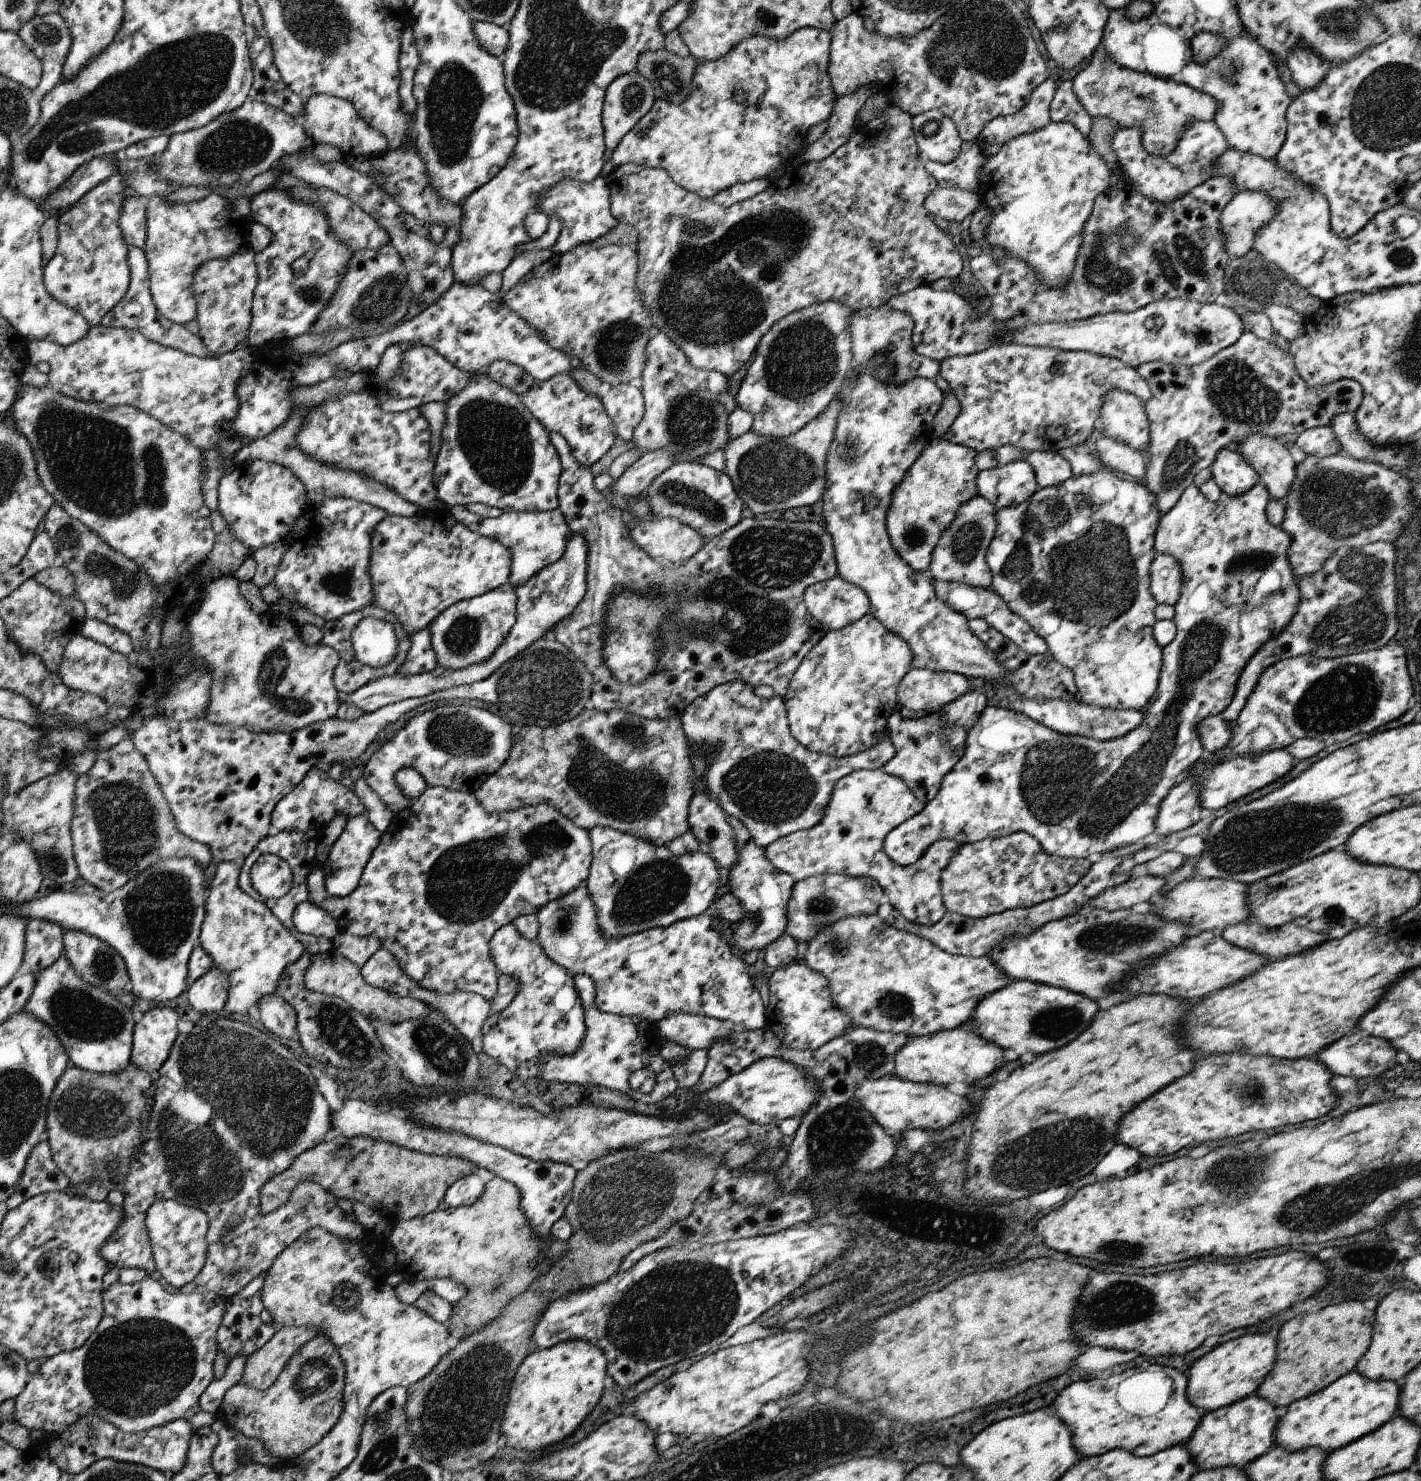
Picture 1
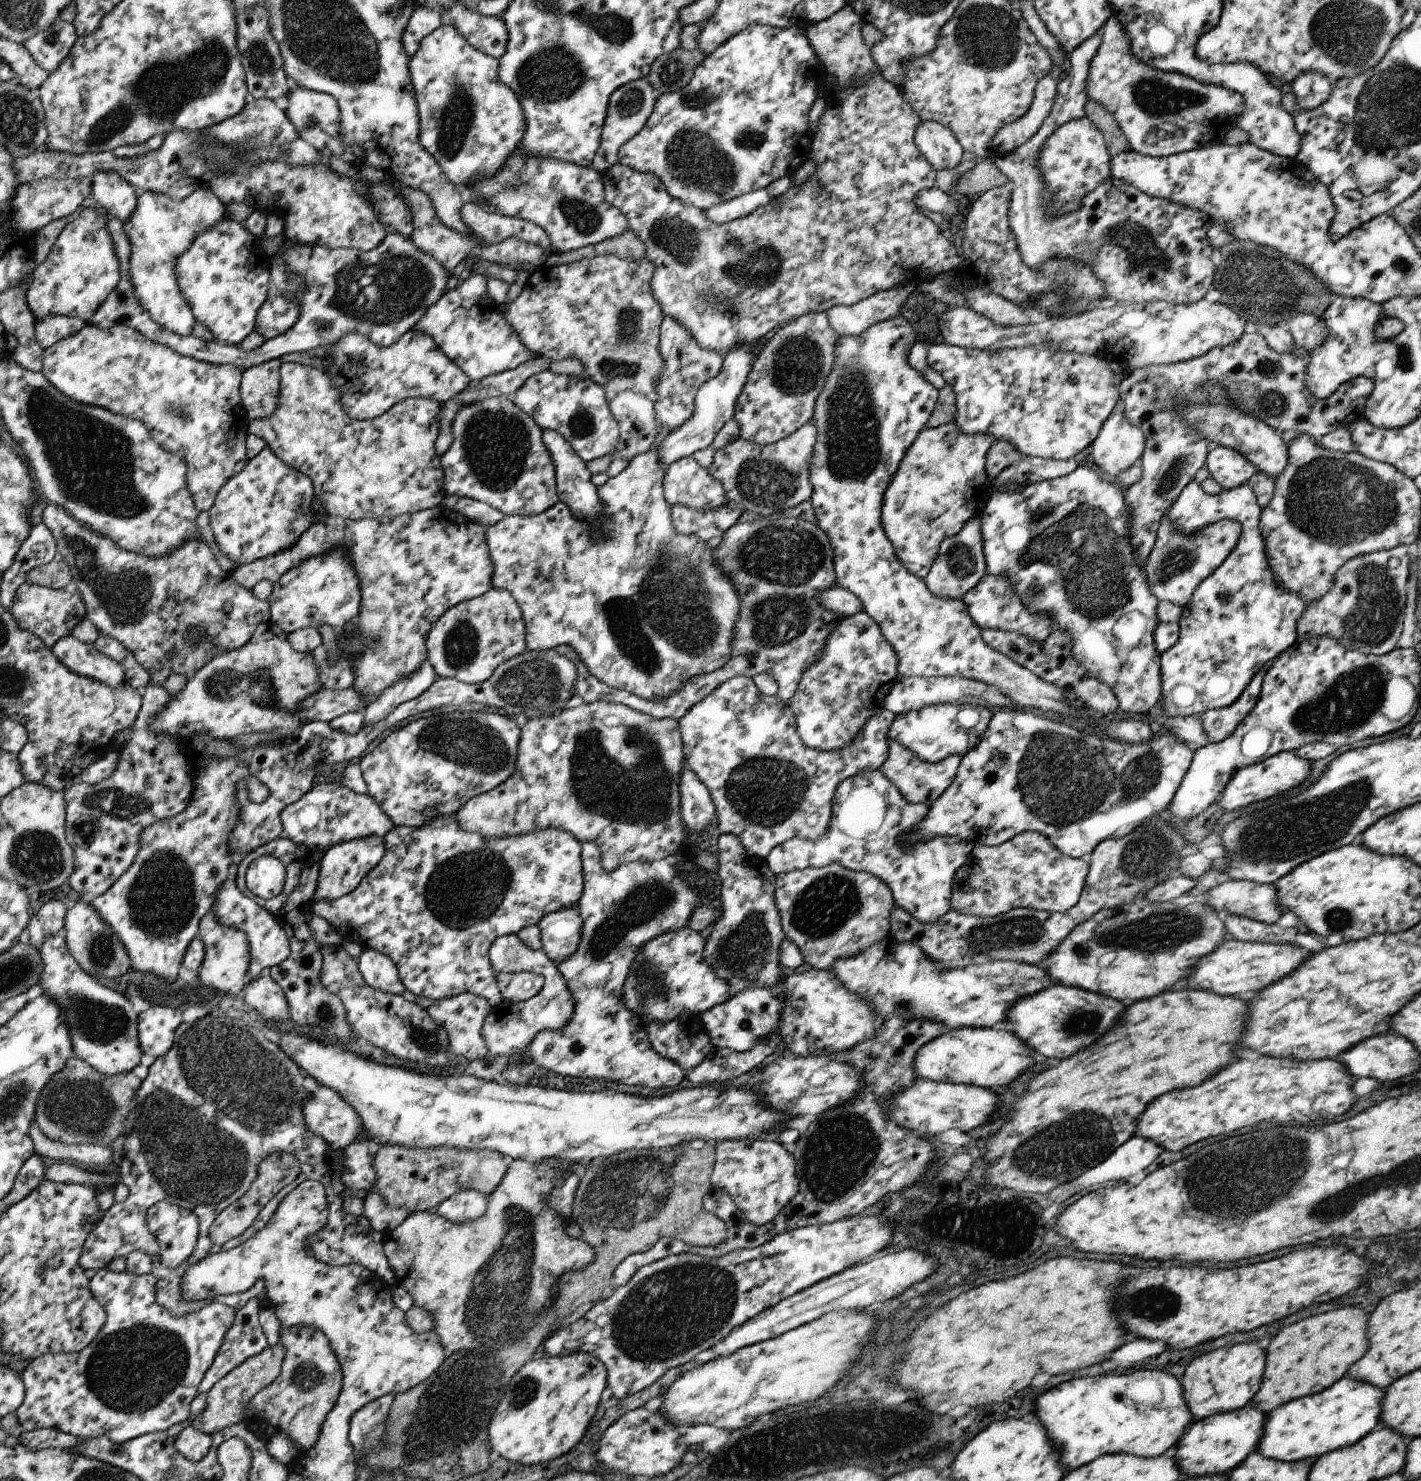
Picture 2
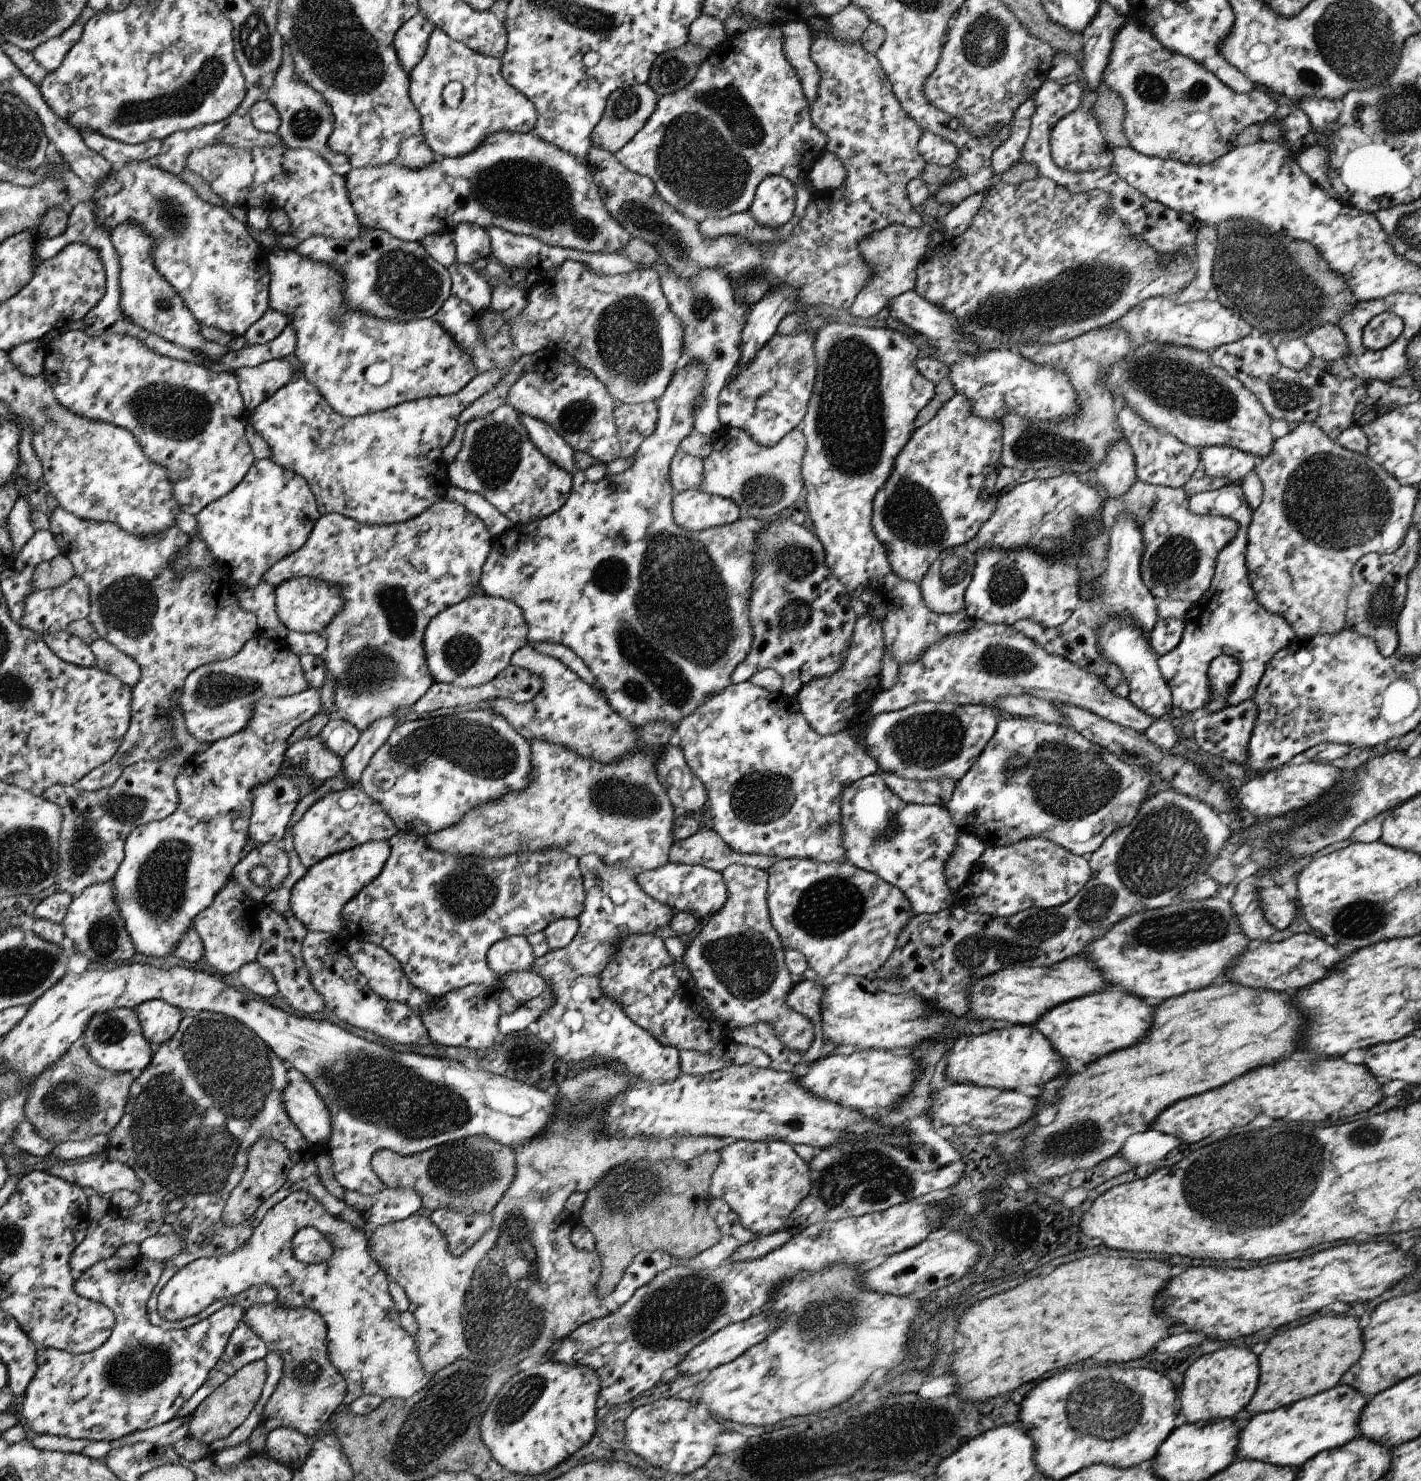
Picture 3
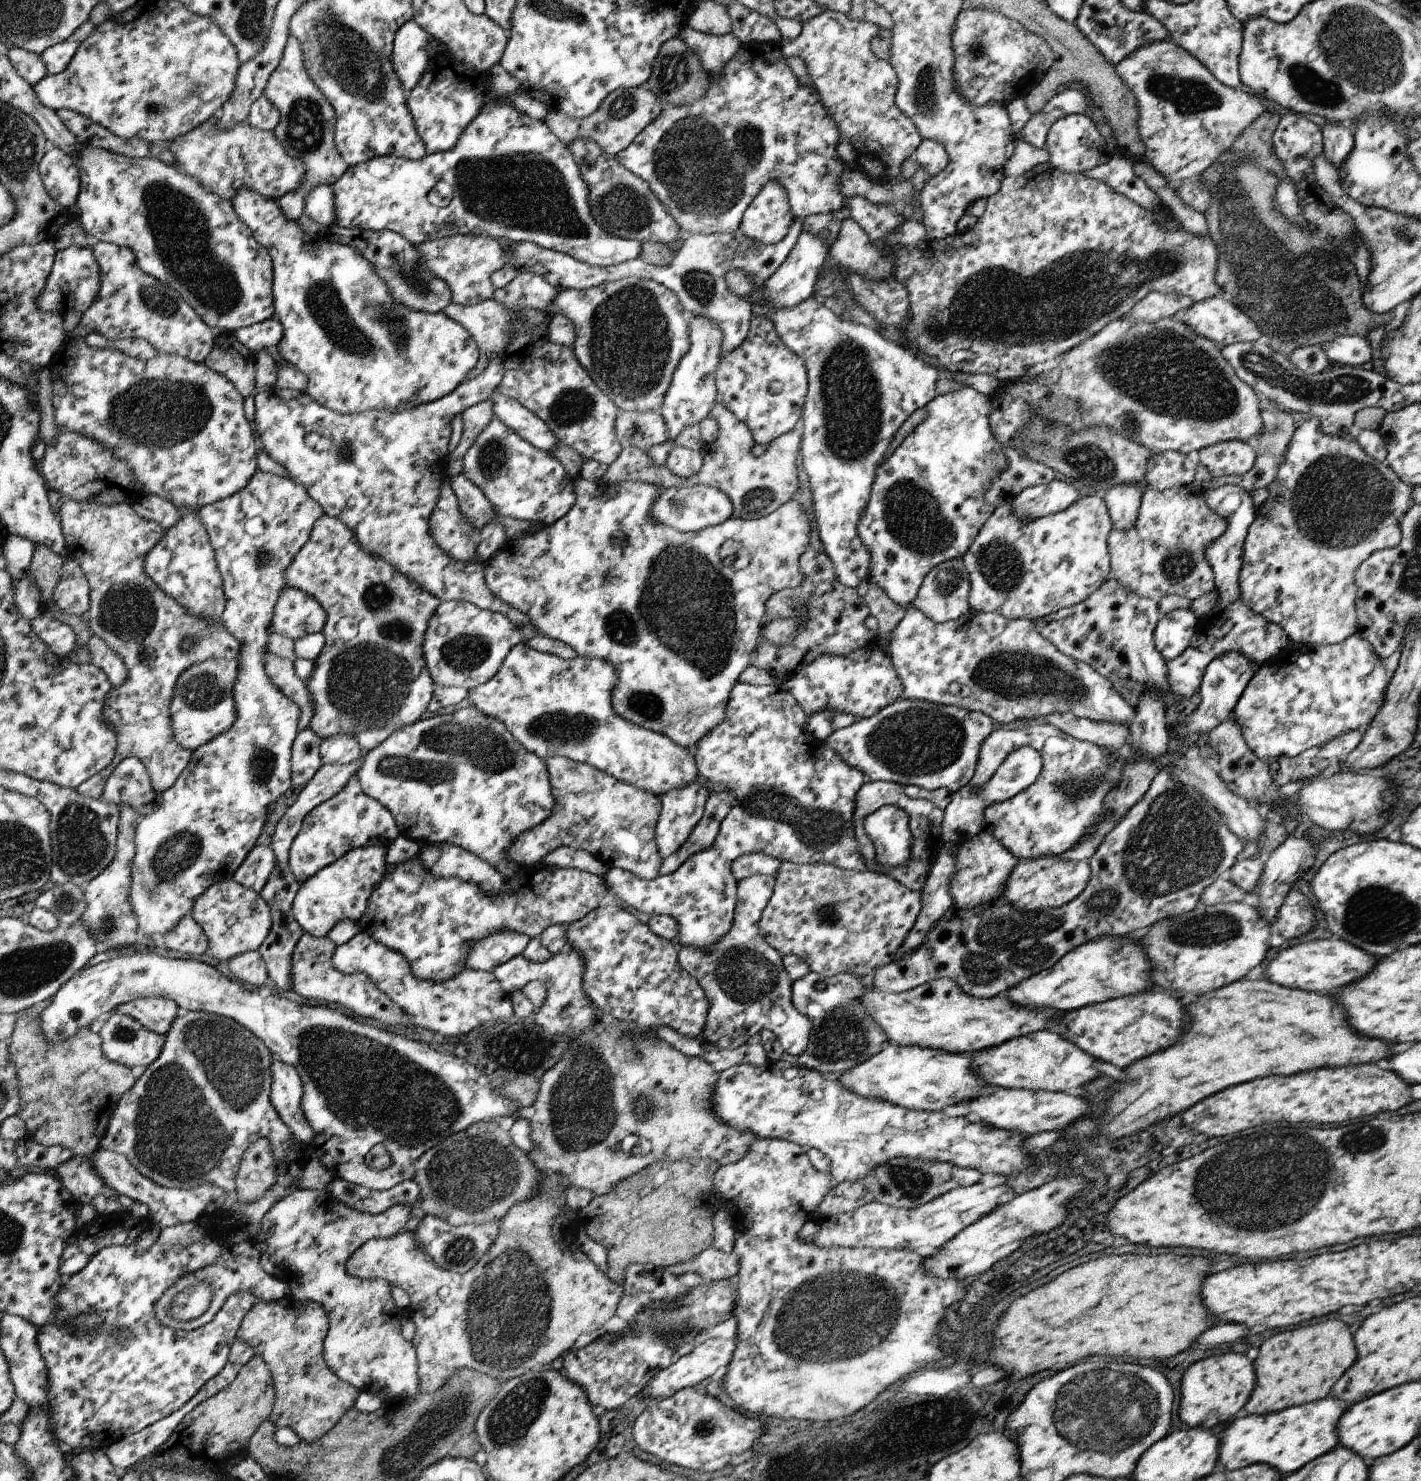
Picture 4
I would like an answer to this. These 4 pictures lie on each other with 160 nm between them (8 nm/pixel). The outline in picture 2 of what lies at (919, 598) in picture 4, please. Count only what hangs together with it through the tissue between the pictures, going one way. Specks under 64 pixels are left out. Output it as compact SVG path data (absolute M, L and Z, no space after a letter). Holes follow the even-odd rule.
M980 516L967 521L957 534L943 539L938 546L935 560L922 578L927 590L942 599L961 599L983 576L985 570L982 538L979 530Z

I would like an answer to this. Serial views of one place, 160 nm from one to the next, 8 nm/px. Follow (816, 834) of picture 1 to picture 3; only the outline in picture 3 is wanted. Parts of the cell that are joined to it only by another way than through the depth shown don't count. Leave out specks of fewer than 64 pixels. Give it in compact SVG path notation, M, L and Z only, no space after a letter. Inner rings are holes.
M875 772L846 786L840 814L845 862L896 886L910 902L915 915L933 914L953 906L953 893L945 882L944 864L956 847L959 830L944 806L903 802L887 788L879 772ZM891 816L895 816L897 833L885 839L880 834L889 826Z

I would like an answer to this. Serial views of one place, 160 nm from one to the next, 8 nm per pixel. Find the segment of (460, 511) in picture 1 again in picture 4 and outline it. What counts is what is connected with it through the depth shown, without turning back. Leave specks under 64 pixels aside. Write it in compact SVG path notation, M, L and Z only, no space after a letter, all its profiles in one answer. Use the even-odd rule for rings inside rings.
M703 316L688 317L690 347L686 355L678 363L677 369L670 381L670 389L666 391L662 406L659 406L659 414L667 430L667 440L651 446L645 454L655 466L665 467L665 458L670 454L673 440L685 430L685 426L699 424L714 408L717 402L717 384L714 382L715 371L721 360L719 344L722 342L721 330L715 322L709 322ZM579 476L575 480L575 505L559 521L551 525L543 525L535 532L529 530L523 538L517 540L505 540L499 552L482 563L485 571L486 586L491 594L505 602L507 606L519 610L521 614L529 616L531 626L535 628L537 635L543 635L551 639L559 640L569 646L576 656L583 658L597 658L609 662L615 668L617 682L611 694L611 703L614 711L628 722L636 726L666 735L679 746L693 749L713 726L723 721L726 714L726 705L730 701L730 694L734 686L738 684L738 678L743 670L751 664L754 650L761 638L762 624L765 619L765 605L771 594L783 588L795 588L801 584L801 570L799 570L799 558L807 550L807 530L811 528L807 524L807 514L801 504L795 500L779 506L774 512L759 519L741 519L730 517L719 525L707 526L698 532L678 532L665 524L659 524L651 518L651 506L661 496L663 488L651 484L651 482L628 481L616 483L614 486L602 481L587 481Z

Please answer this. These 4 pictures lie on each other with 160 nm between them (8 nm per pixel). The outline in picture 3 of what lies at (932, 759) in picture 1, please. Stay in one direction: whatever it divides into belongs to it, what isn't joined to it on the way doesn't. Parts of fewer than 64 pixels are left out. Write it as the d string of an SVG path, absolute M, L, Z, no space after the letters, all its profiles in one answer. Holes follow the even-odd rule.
M879 771L879 774L887 788L906 803L944 806L954 787L954 782L949 779L916 781L915 779L902 779L891 773Z

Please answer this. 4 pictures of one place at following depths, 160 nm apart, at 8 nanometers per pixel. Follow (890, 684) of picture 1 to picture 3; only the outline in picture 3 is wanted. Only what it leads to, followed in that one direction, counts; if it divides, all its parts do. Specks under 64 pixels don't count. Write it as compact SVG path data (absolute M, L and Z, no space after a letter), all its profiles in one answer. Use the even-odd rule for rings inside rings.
M865 612L857 616L852 642L844 664L829 676L811 679L797 692L795 700L806 722L820 735L832 735L855 726L870 704L882 691L880 684L880 660L884 651L882 628L875 617Z

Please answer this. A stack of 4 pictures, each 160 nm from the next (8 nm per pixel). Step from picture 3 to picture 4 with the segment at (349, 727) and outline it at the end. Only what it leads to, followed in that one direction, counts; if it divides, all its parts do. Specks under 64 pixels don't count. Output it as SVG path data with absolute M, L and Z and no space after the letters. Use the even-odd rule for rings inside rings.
M333 734L323 738L318 747L322 764L347 764L359 760L363 753L357 745L357 740L349 734Z

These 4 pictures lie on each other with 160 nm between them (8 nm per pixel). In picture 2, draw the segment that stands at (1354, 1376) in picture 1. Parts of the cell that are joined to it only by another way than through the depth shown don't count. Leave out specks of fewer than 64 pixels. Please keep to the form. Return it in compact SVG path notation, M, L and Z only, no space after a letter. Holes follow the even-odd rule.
M1343 1376L1317 1394L1290 1400L1264 1415L1262 1433L1256 1444L1256 1451L1263 1458L1290 1463L1306 1459L1314 1460L1322 1454L1351 1446L1363 1438L1363 1435L1380 1426L1378 1418L1383 1395L1384 1391L1370 1384Z

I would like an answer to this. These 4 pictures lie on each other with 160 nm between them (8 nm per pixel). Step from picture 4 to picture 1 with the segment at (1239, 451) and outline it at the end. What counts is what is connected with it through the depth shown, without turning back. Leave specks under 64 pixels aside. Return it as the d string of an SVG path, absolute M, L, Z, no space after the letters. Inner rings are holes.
M1223 446L1211 463L1211 478L1223 495L1243 494L1258 482L1255 469L1237 452Z

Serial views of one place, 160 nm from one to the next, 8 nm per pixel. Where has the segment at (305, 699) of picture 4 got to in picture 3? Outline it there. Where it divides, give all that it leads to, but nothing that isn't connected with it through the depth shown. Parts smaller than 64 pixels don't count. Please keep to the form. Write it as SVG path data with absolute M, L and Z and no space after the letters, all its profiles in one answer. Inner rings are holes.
M257 632L231 658L198 666L187 676L178 698L178 710L183 717L184 728L193 735L195 740L207 744L238 733L249 722L250 710L255 701L265 697L290 698L309 688L302 667L299 666L299 660L301 657L290 651L285 644L267 639L263 632Z

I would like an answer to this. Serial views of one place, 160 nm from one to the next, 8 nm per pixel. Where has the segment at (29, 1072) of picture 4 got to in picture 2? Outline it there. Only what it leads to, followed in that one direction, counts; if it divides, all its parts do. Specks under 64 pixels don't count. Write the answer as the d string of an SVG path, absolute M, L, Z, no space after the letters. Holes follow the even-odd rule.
M73 1055L67 1060L65 1066L58 1070L43 1086L41 1096L38 1098L37 1108L34 1110L33 1124L38 1126L43 1136L60 1143L107 1147L116 1136L122 1137L122 1122L134 1107L134 1094L141 1081L131 1071L114 1075L103 1074L83 1062L83 1059Z

